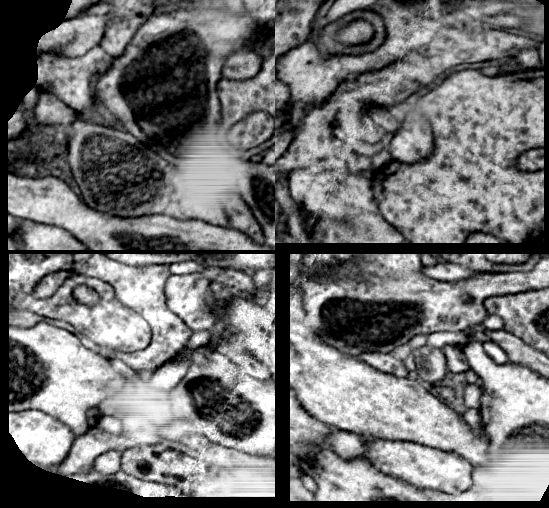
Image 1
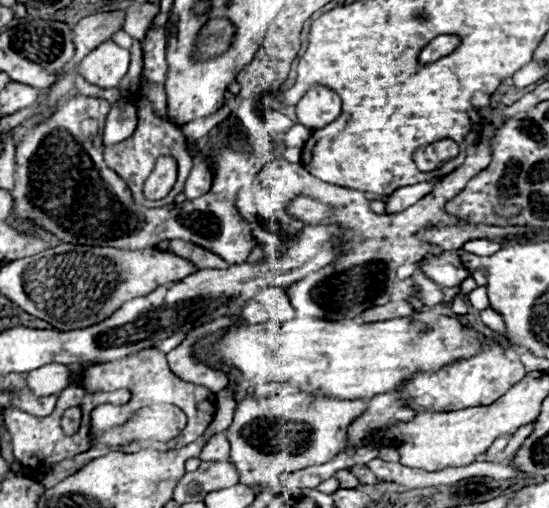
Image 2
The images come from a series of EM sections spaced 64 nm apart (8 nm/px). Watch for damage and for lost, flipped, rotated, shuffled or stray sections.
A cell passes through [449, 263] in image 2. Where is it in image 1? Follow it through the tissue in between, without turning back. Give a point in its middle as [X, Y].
[456, 361]

